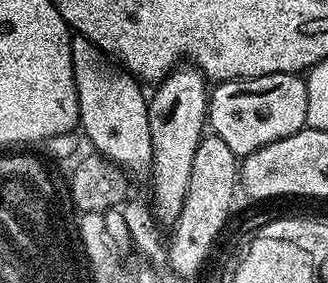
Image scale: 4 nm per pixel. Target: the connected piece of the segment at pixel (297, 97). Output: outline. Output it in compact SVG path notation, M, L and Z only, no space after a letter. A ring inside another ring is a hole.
M270 73L253 79L227 79L211 88L207 126L211 134L230 145L237 157L243 157L303 131L306 101L306 82L299 74Z

